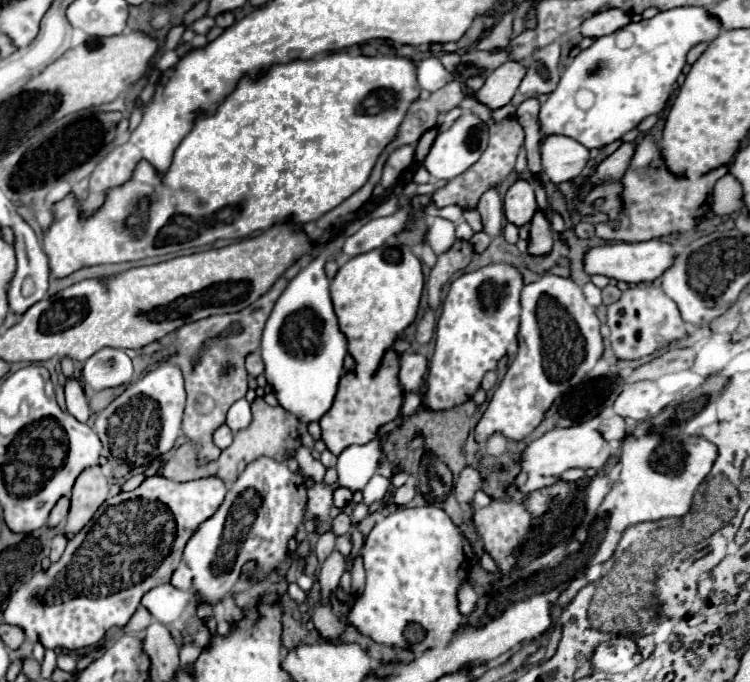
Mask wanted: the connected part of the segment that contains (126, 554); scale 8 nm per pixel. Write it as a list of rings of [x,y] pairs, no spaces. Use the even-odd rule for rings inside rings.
[[[154,475],[144,479],[144,483],[134,491],[118,493],[116,497],[106,499],[92,521],[68,541],[60,561],[52,563],[48,571],[36,573],[26,585],[10,595],[4,621],[20,627],[32,643],[38,641],[44,649],[78,651],[96,645],[110,627],[124,627],[130,621],[142,597],[150,589],[170,581],[188,539],[218,511],[224,497],[226,485],[218,481],[218,477],[174,483],[166,481],[162,475]]]

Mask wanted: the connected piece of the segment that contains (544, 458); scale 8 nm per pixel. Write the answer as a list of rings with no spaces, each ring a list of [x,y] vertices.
[[[572,425],[568,429],[552,429],[540,439],[532,441],[526,451],[524,459],[520,463],[524,473],[538,473],[538,475],[562,475],[568,469],[600,469],[610,457],[610,445],[608,441],[596,431],[586,425]]]

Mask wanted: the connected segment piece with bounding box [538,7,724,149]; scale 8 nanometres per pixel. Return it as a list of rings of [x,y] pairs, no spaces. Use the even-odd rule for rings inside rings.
[[[676,7],[660,11],[652,19],[630,23],[626,25],[626,29],[618,29],[618,33],[596,39],[588,49],[580,51],[564,69],[556,91],[550,93],[546,103],[540,107],[538,121],[542,139],[550,135],[566,135],[582,143],[586,149],[602,149],[604,145],[620,139],[642,119],[646,119],[648,115],[658,115],[666,107],[672,85],[686,65],[686,53],[698,43],[710,43],[722,31],[724,29],[720,19],[710,15],[706,7]]]

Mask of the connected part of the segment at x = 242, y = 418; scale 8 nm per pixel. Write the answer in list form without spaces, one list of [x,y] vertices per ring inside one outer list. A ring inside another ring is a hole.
[[[246,399],[242,401],[236,401],[230,411],[228,411],[228,417],[226,417],[226,425],[236,433],[240,429],[246,429],[252,421],[252,413],[250,413],[250,403]]]

